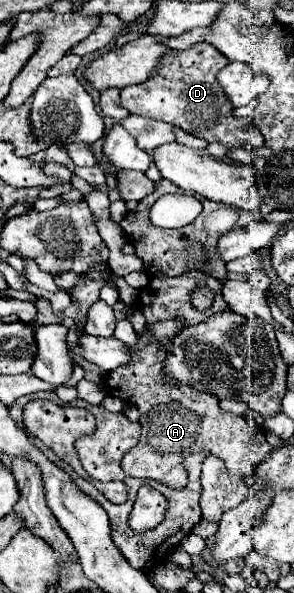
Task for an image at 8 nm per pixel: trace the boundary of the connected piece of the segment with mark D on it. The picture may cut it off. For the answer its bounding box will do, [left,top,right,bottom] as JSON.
[121,43,263,147]

